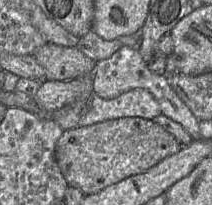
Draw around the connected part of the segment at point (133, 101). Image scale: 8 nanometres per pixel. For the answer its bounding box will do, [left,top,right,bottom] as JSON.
[78,88,162,127]

